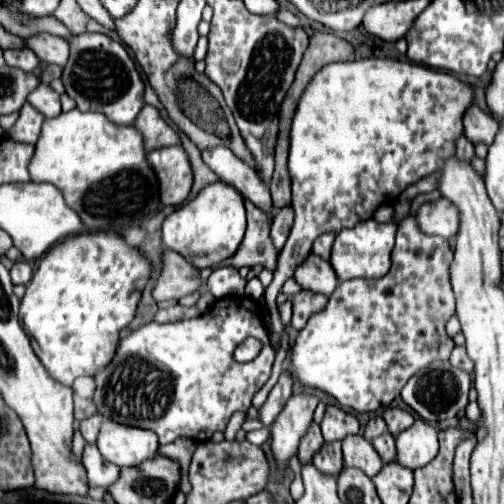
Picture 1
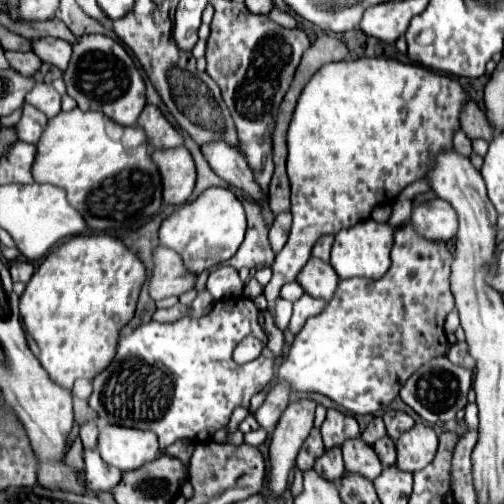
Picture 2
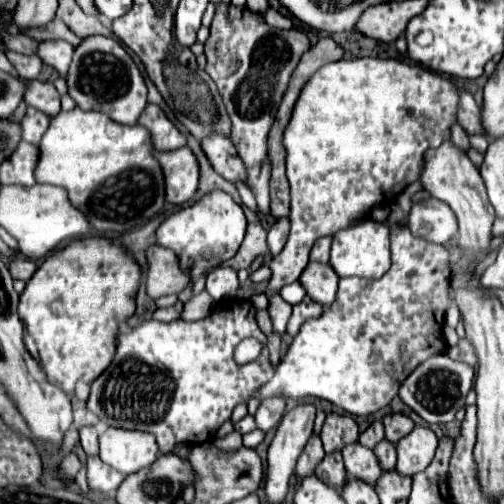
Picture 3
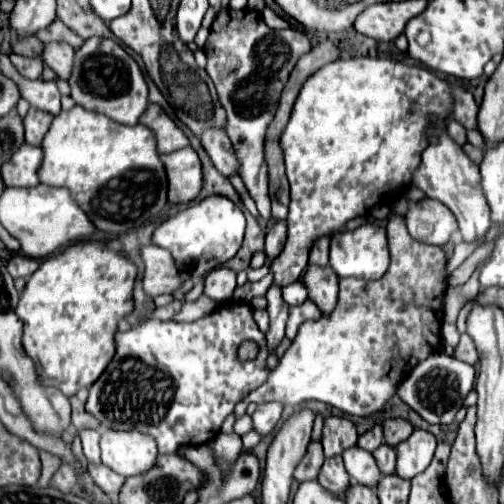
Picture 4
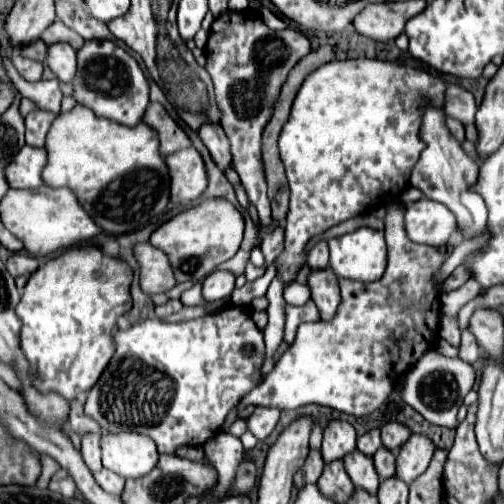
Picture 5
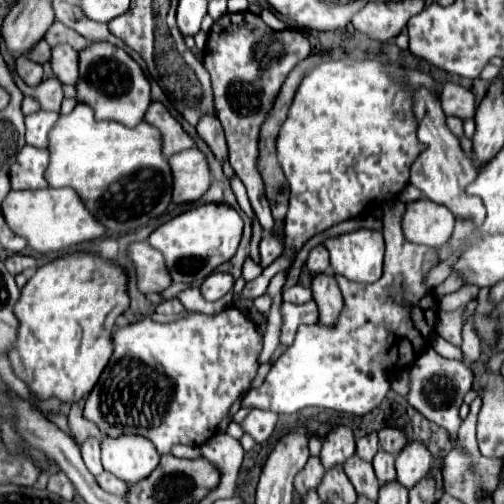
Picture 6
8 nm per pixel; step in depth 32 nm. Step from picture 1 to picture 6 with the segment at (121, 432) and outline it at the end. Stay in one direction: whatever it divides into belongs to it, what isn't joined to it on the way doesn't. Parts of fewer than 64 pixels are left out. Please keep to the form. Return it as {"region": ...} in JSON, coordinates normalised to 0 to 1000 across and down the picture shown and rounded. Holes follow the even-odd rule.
{"region":[[[238,865],[202,873],[202,925],[210,937],[246,952],[250,960],[274,960],[294,948],[313,925],[317,905],[298,873],[286,865]]]}

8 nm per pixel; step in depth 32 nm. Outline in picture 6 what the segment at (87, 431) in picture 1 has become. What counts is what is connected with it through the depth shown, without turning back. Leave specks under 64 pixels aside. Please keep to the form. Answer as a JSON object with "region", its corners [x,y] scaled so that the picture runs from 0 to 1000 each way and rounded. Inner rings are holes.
{"region":[[[179,869],[179,873],[171,873],[171,877],[159,885],[159,893],[163,893],[163,909],[167,909],[171,929],[175,929],[187,944],[194,944],[194,940],[206,933],[206,929],[202,929],[202,917],[198,917],[198,877],[187,873],[187,869]]]}

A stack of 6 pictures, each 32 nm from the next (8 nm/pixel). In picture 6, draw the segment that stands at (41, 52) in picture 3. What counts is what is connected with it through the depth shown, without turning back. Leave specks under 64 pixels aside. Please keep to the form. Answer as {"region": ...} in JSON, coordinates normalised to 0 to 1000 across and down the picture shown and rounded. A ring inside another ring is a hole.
{"region":[[[135,87],[107,91],[99,131],[123,167],[151,171],[159,147],[155,147],[155,107],[147,95],[135,95]]]}

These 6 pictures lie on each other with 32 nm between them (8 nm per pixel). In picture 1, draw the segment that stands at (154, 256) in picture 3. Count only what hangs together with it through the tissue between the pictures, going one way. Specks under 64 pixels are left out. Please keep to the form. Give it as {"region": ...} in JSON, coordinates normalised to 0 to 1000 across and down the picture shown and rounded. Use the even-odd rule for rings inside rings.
{"region":[[[325,496],[317,504],[317,536],[310,563],[302,571],[302,587],[310,599],[349,591],[397,575],[397,544],[385,536],[353,500]]]}

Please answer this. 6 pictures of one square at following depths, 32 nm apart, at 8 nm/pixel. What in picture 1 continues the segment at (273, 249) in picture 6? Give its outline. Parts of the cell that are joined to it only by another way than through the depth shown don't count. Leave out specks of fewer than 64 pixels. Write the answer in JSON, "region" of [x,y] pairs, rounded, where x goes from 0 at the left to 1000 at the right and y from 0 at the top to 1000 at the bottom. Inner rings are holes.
{"region":[[[560,413],[556,421],[548,421],[544,440],[540,440],[540,456],[536,456],[536,472],[544,480],[544,488],[552,496],[560,496],[560,488],[571,476],[575,452],[579,452],[579,437],[583,437],[583,421],[579,413]]]}

